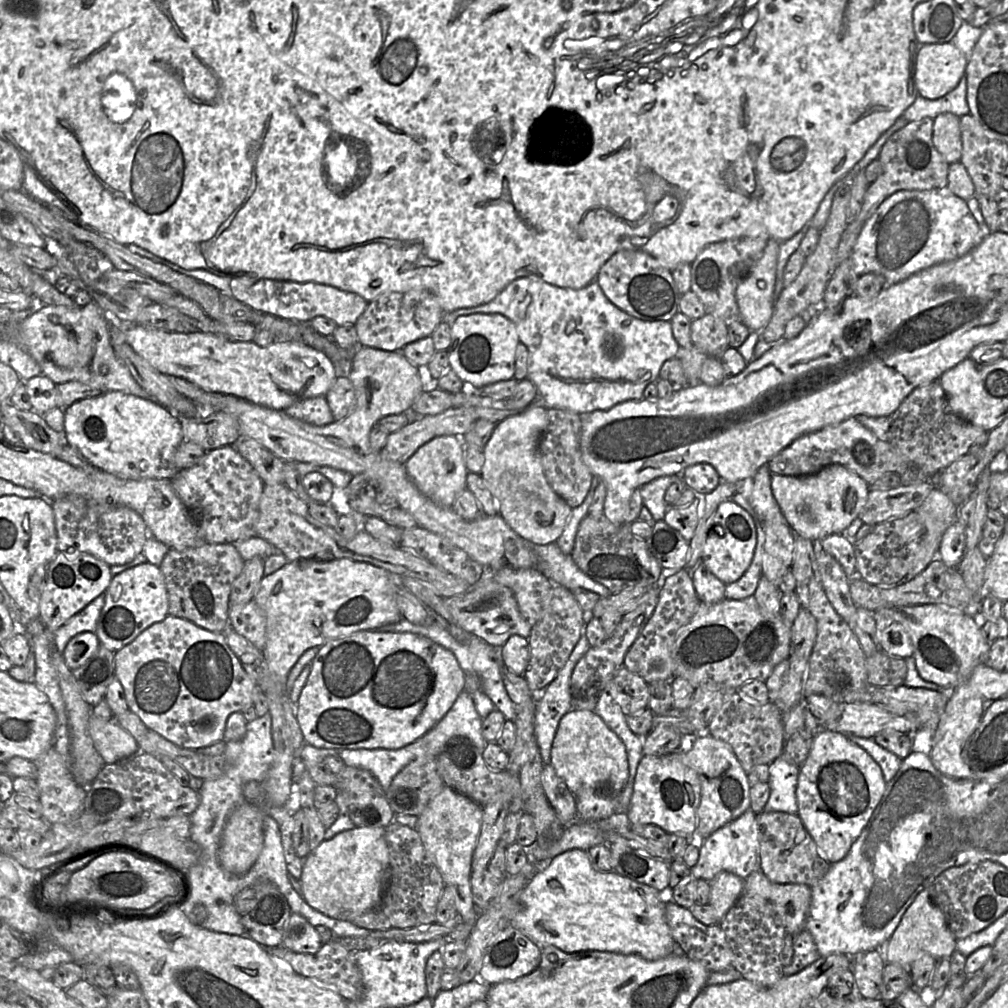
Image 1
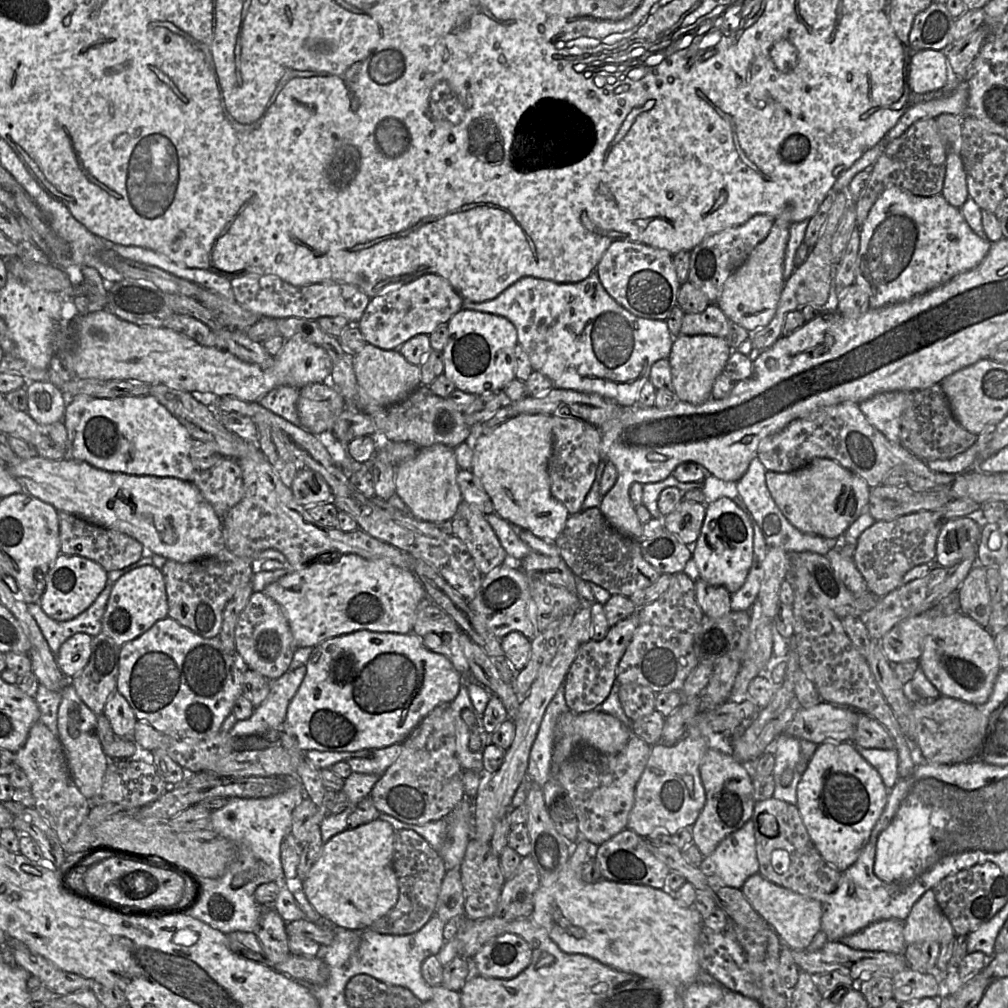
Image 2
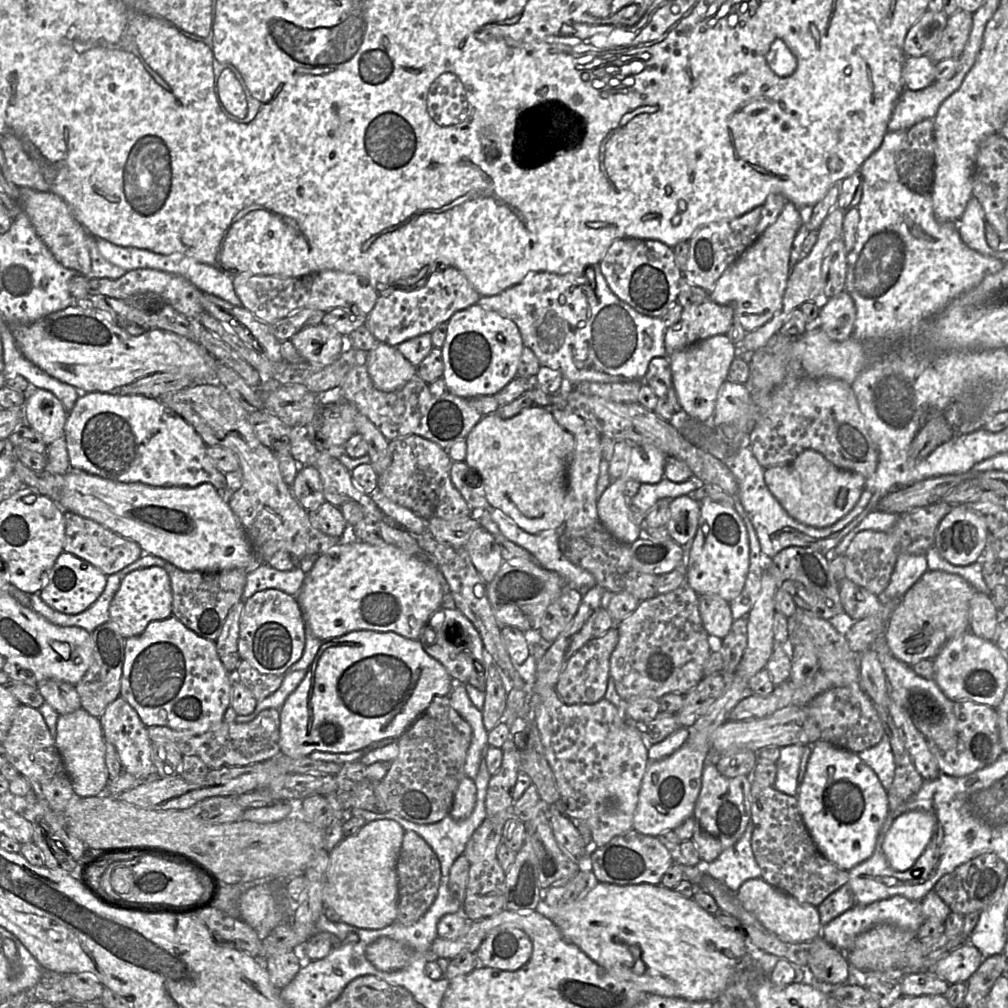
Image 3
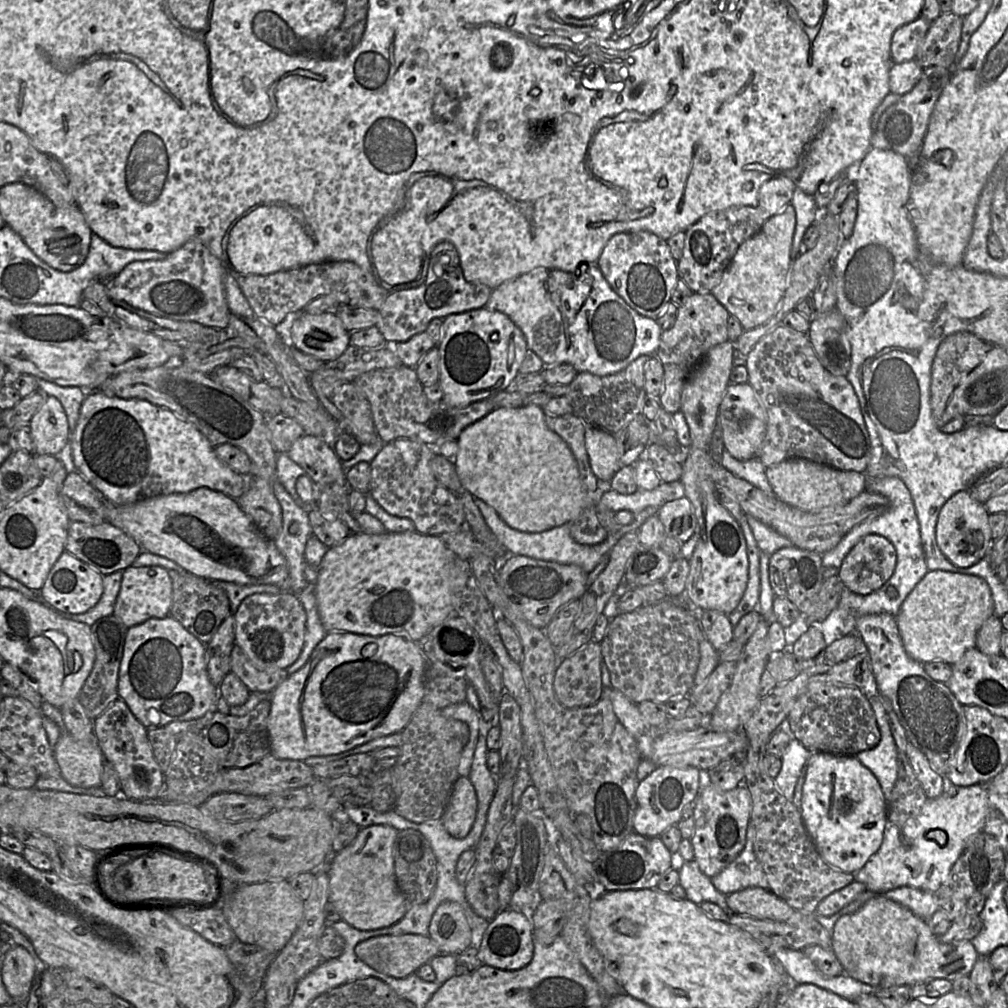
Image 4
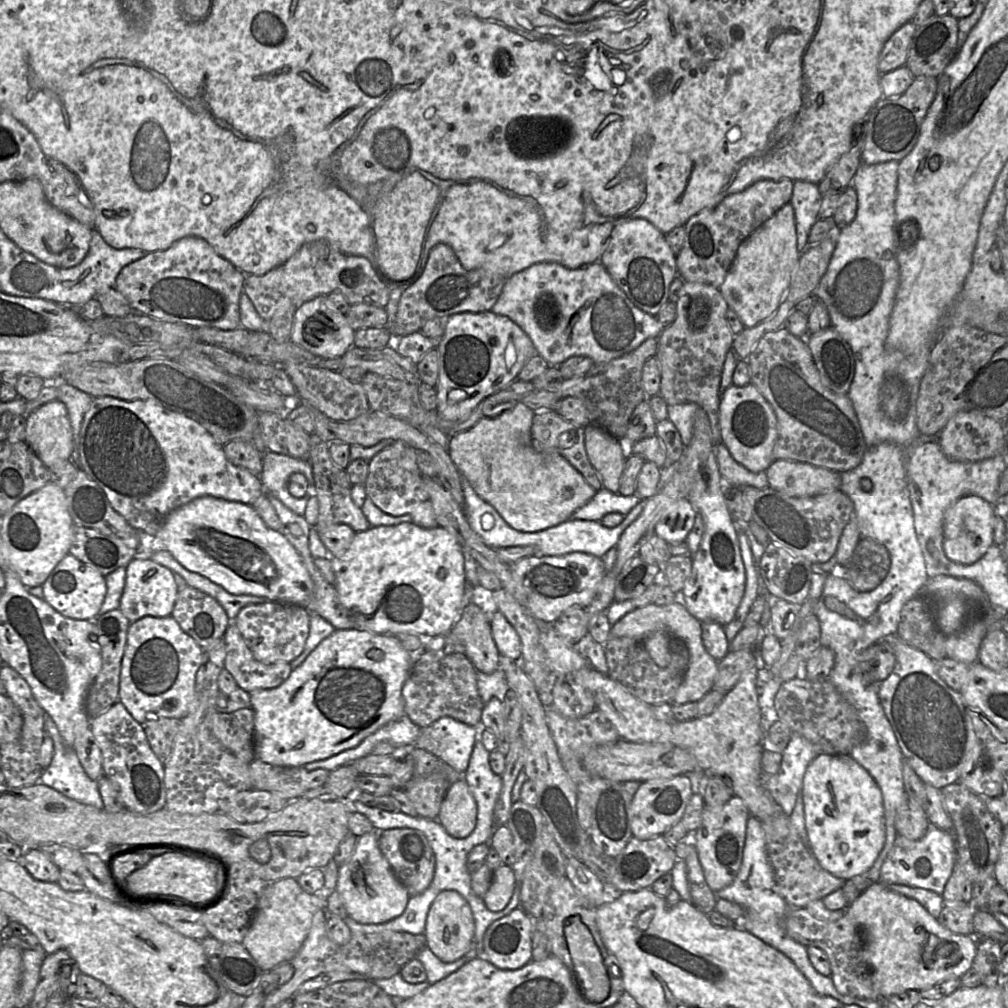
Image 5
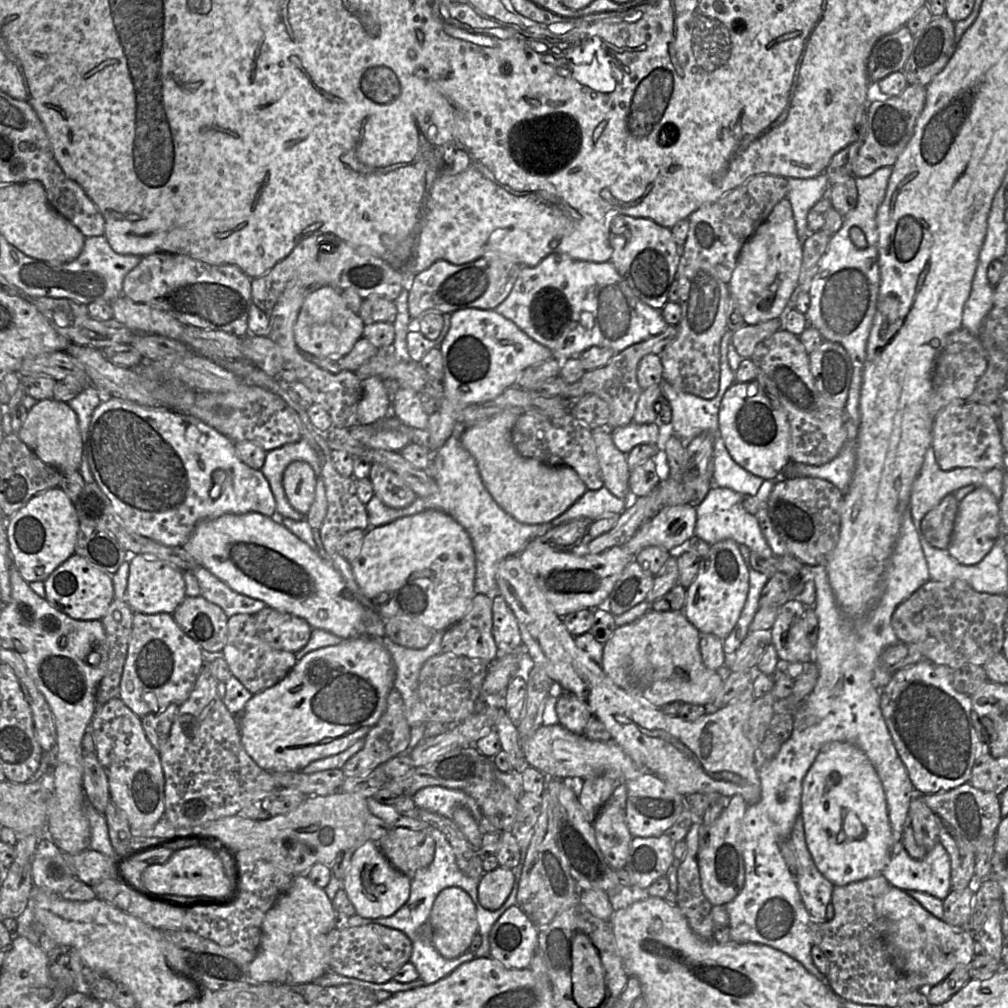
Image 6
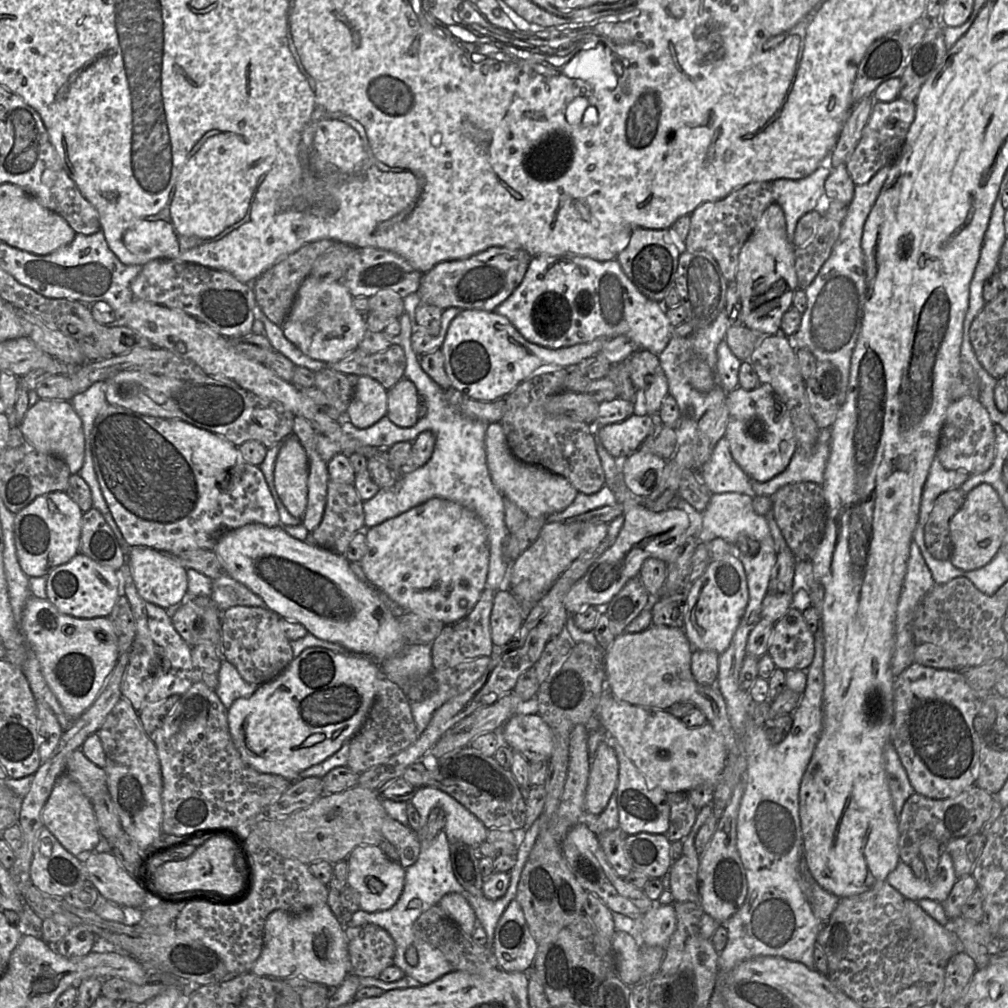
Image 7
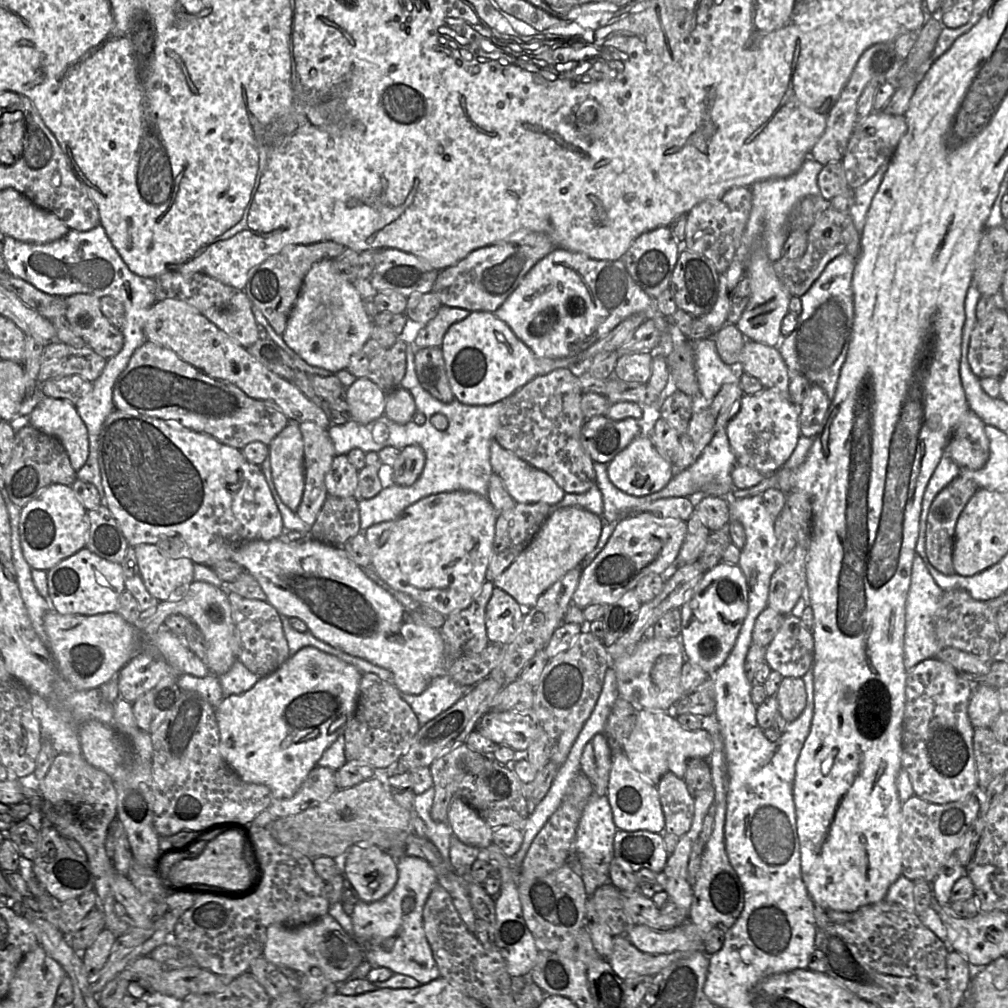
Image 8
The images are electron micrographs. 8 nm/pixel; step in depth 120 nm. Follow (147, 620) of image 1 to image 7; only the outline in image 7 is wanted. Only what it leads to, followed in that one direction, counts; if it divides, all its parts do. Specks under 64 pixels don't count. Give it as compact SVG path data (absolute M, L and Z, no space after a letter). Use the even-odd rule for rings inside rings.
M131 547L126 560L131 564L137 591L147 602L171 612L188 597L187 568L178 562L175 555L148 547Z

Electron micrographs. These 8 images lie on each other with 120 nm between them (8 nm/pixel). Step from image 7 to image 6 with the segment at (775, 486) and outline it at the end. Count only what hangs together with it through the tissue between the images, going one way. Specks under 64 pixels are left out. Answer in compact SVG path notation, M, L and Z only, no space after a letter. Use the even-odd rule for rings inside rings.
M846 417L846 441L838 455L830 462L813 466L799 462L790 462L784 469L782 477L812 477L831 482L843 494L851 483L856 463L856 447L859 426ZM792 464L792 468L791 468Z

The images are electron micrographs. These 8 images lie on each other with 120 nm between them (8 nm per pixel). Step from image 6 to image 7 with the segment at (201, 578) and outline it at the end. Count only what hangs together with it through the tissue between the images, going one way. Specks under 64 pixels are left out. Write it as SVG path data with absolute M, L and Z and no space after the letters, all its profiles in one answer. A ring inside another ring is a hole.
M227 574L212 580L210 597L221 611L233 606L267 607L252 590Z

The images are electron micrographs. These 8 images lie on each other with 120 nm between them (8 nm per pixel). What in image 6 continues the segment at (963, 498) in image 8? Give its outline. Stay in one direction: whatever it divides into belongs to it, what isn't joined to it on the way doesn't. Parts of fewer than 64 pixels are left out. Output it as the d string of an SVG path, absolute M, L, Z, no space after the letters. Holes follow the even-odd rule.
M955 494L945 496L922 519L921 529L928 543L937 549L948 549L959 501Z

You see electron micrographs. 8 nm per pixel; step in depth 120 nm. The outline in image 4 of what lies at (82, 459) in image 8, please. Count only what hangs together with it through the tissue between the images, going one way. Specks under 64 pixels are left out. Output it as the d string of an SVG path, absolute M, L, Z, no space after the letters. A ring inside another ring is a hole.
M47 396L43 406L29 422L33 454L58 456L69 449L70 430L66 412L54 396Z

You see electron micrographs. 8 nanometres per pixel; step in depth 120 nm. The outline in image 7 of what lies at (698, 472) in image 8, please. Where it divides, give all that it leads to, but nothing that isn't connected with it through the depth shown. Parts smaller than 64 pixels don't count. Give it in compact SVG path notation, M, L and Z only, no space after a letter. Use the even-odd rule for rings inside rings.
M725 436L717 442L710 459L701 467L699 475L712 494L736 492L755 496L752 479L733 459Z

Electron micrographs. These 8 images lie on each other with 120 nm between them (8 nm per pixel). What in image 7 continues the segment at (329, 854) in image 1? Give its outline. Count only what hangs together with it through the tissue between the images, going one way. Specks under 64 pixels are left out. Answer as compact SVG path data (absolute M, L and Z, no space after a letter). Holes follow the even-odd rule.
M377 845L357 846L346 860L347 885L358 893L360 910L372 913L388 910L394 906L403 891L406 869L397 861L388 858Z

